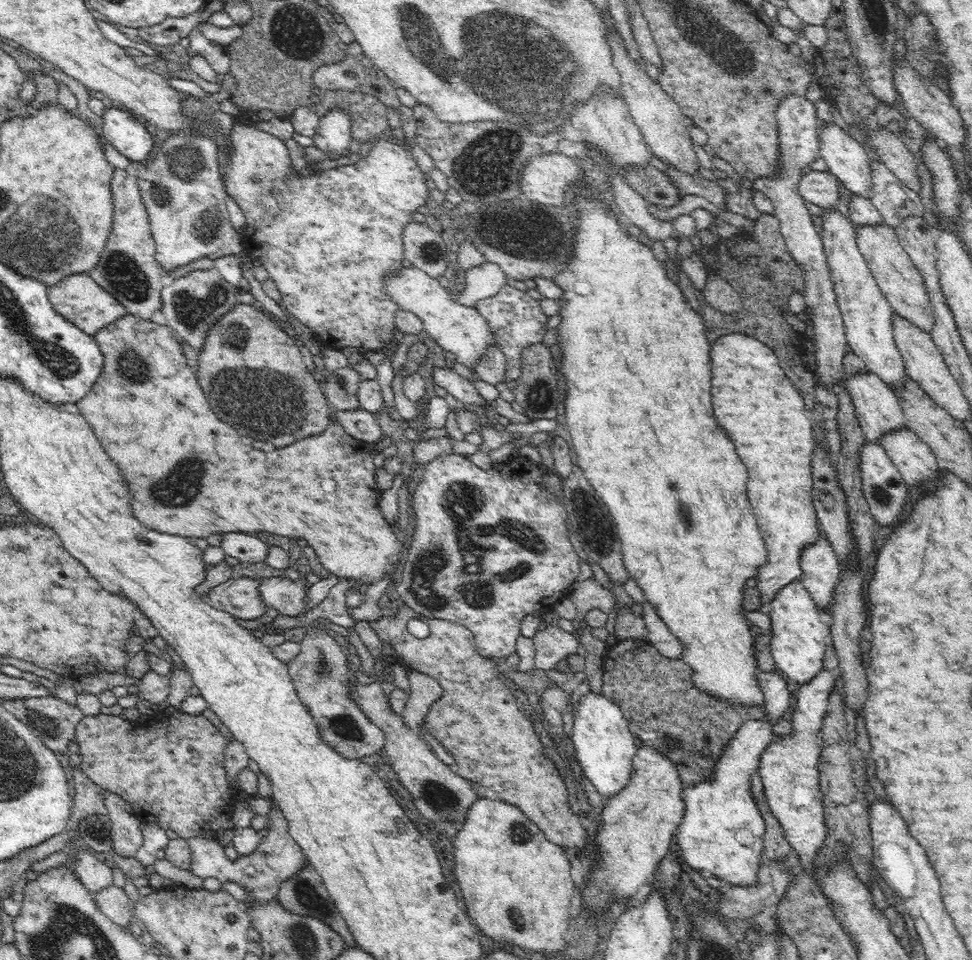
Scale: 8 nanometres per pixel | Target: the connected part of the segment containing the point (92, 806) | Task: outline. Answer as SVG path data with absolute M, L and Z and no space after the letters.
M79 765L72 768L72 782L74 782L73 811L68 827L78 828L79 821L90 814L106 815L108 813L106 803L102 799L104 789L92 782Z

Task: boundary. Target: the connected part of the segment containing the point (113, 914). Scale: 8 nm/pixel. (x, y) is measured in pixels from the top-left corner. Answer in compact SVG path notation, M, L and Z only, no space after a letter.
M116 886L108 887L108 890L102 890L100 894L93 896L98 909L115 924L129 929L131 919L135 918L133 904L130 904L130 898L126 892Z

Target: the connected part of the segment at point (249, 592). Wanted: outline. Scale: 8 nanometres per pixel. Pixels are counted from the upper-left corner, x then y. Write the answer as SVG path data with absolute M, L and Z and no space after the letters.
M238 577L228 579L226 582L215 586L206 596L207 603L219 611L227 611L242 620L254 620L266 614L267 606L262 602L260 590L261 583L251 577Z

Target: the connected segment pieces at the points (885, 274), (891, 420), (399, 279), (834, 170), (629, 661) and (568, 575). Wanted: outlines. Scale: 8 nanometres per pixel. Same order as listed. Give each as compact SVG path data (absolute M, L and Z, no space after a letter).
M884 222L880 224L856 224L856 242L863 254L882 294L887 298L891 308L900 317L904 317L921 330L931 332L935 316L926 292L925 282L910 255L899 243L895 227Z
M867 370L849 375L845 381L846 390L849 390L850 399L854 404L856 419L867 441L881 443L881 437L884 434L906 426L900 397L877 374Z
M403 266L384 282L384 289L400 310L416 315L423 322L423 330L446 352L456 354L456 362L468 368L472 368L484 350L495 343L486 319L474 307L458 304L455 293L448 291L421 268Z
M820 122L818 136L819 157L826 162L829 172L854 196L868 197L873 178L865 148L833 122Z
M646 639L618 640L604 656L604 694L622 709L630 730L638 739L646 746L654 745L654 749L662 749L662 753L674 761L684 788L694 786L714 774L725 746L747 718L746 714L737 710L737 706L730 706L729 701L719 700L696 689L691 683L691 674L690 669L682 672L682 660L660 654Z
M444 455L435 458L420 472L412 488L413 513L416 514L416 530L412 535L412 544L408 550L408 560L400 567L401 576L395 590L400 594L401 603L405 603L416 613L428 618L450 620L466 626L475 636L478 652L486 658L508 658L516 654L516 642L521 632L521 623L530 615L544 615L560 603L569 594L569 588L578 578L581 565L581 552L571 536L565 505L552 499L552 493L539 484L547 468L534 462L534 458L506 458L506 462L494 462L492 467L476 466L469 458L462 455Z

